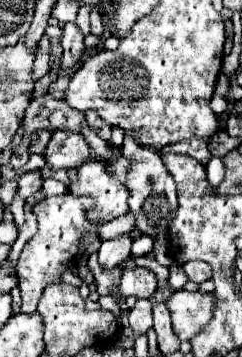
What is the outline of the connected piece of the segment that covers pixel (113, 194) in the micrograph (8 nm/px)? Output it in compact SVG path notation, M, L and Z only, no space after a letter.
M87 161L77 171L77 182L70 183L68 191L74 197L92 197L98 201L98 223L128 213L128 189L118 181L112 181L100 161Z

